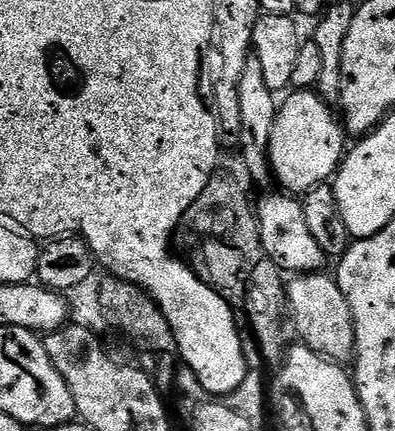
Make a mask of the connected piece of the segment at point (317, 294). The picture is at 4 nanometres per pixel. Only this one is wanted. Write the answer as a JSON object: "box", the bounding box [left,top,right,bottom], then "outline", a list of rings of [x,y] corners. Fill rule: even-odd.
{"box":[286,271,355,362],"outline":[[[326,271],[304,272],[295,274],[286,281],[287,301],[291,307],[291,323],[295,325],[298,339],[307,347],[321,354],[326,360],[347,362],[355,354],[355,327],[353,326],[353,310],[349,310],[349,302],[345,302],[345,294],[341,294],[341,286],[334,275],[326,276]]]}

